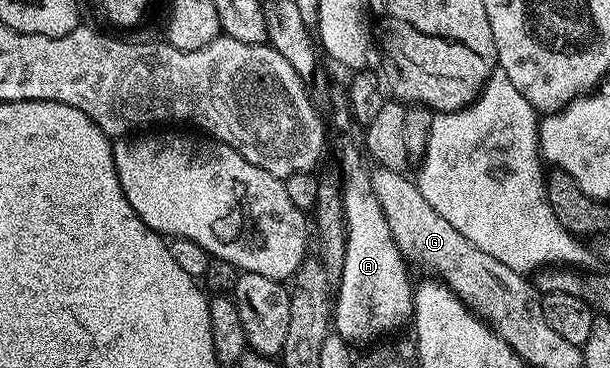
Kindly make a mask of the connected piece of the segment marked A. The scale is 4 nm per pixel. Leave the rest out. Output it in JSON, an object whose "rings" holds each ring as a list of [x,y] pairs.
{"rings":[[[340,190],[344,204],[344,234],[345,254],[344,262],[338,269],[340,287],[334,290],[334,305],[330,310],[330,322],[335,333],[339,334],[345,342],[375,343],[383,339],[383,334],[396,330],[400,325],[409,321],[412,312],[413,283],[408,283],[408,270],[406,259],[400,255],[399,248],[394,244],[390,226],[386,224],[378,198],[374,190]]]}

